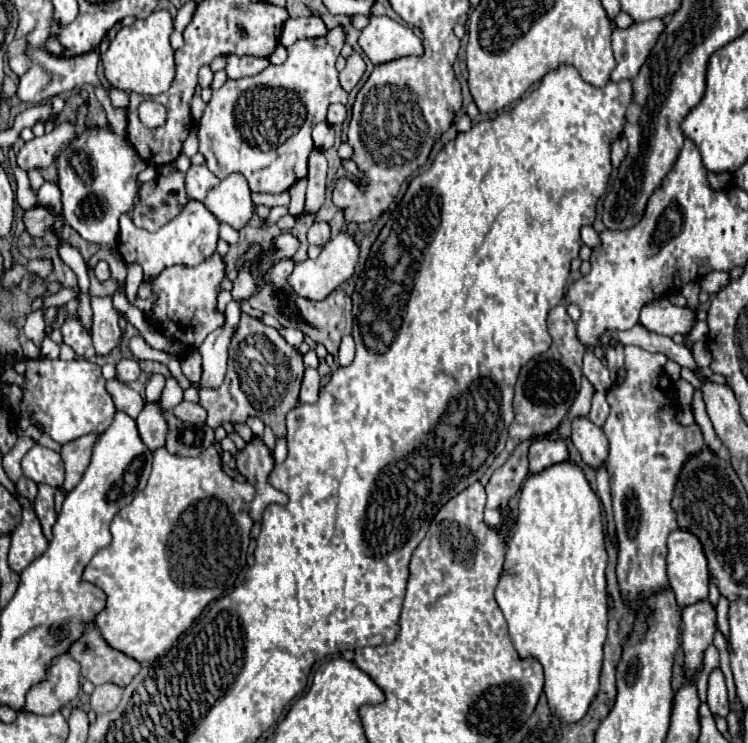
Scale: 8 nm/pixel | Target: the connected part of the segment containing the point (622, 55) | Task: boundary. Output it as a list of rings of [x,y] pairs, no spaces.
[[[653,18],[645,22],[635,22],[625,30],[613,30],[613,54],[617,66],[611,74],[611,82],[631,80],[633,76],[637,76],[663,28],[663,20]]]

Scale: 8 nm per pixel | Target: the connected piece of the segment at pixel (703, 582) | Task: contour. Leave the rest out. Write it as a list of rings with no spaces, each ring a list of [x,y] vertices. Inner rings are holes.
[[[679,528],[667,540],[667,576],[677,606],[685,608],[707,598],[709,572],[701,542]]]

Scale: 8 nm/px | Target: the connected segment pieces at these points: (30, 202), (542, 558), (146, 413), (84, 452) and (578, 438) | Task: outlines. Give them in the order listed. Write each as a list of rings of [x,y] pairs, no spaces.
[[[11,148],[9,150],[9,162],[11,162],[11,168],[13,168],[13,176],[17,180],[17,202],[23,210],[31,210],[35,206],[35,200],[37,200],[37,194],[31,190],[29,186],[29,178],[27,178],[27,172],[23,168],[17,166],[15,162],[15,150]]]
[[[565,462],[565,464],[555,464],[547,470],[543,470],[541,474],[529,476],[521,488],[521,496],[519,496],[519,518],[515,524],[515,532],[513,538],[507,544],[507,554],[505,554],[505,566],[499,578],[499,584],[495,588],[495,600],[499,604],[499,608],[505,614],[505,620],[509,624],[509,636],[515,644],[515,650],[519,654],[519,658],[535,658],[545,672],[545,686],[543,692],[547,696],[547,704],[553,712],[553,716],[559,718],[559,722],[563,724],[575,724],[579,722],[587,710],[589,704],[595,700],[597,692],[599,692],[599,674],[601,674],[601,662],[603,662],[603,644],[605,644],[605,636],[607,636],[607,580],[605,580],[605,564],[607,564],[607,552],[605,552],[605,536],[603,536],[603,524],[601,524],[601,504],[597,494],[589,488],[585,474],[581,472],[581,468],[575,462]]]
[[[147,404],[143,408],[143,412],[137,416],[139,438],[151,452],[155,452],[157,448],[161,448],[165,444],[167,424],[165,424],[165,418],[161,416],[161,412],[163,412],[161,404]]]
[[[89,434],[89,436],[83,436],[81,440],[73,440],[73,444],[65,444],[61,448],[61,458],[65,464],[65,482],[63,482],[65,492],[73,490],[77,486],[77,480],[81,480],[85,468],[89,466],[97,438],[99,438],[99,434]]]
[[[577,418],[573,422],[571,442],[579,450],[583,462],[591,466],[593,470],[607,466],[607,454],[609,454],[609,442],[601,428],[595,424],[589,424],[587,418]]]

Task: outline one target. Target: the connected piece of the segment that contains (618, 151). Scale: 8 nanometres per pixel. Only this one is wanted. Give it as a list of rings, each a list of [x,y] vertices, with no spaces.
[[[619,136],[611,142],[611,164],[613,168],[617,168],[621,164],[621,160],[625,158],[625,152],[627,152],[627,144],[625,144],[625,138]]]

